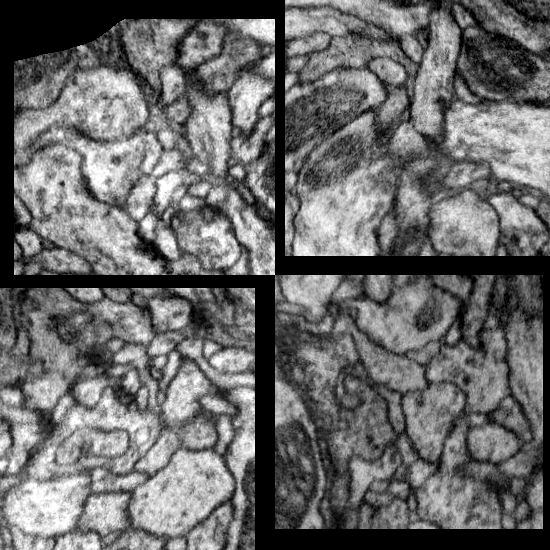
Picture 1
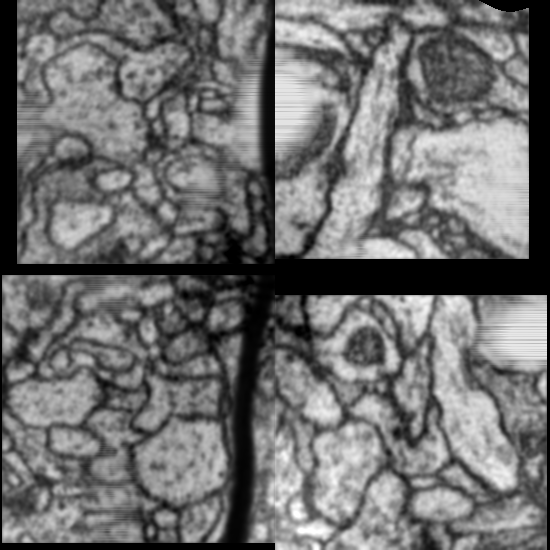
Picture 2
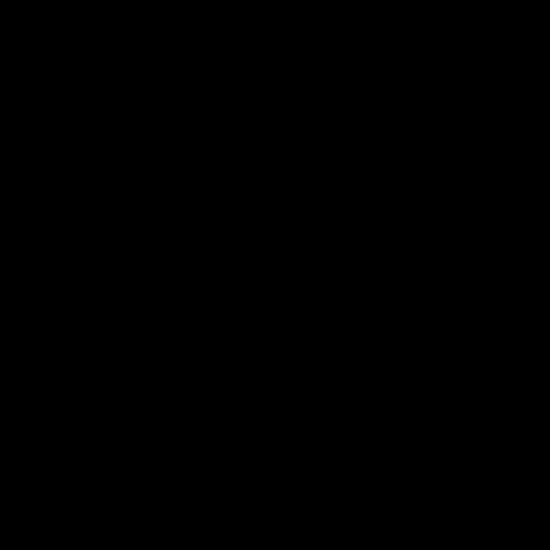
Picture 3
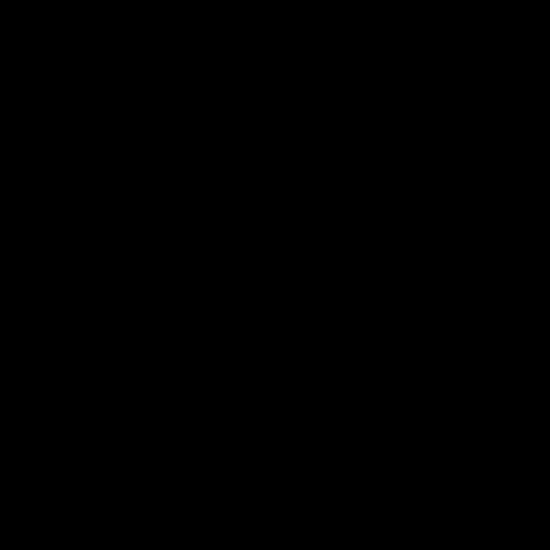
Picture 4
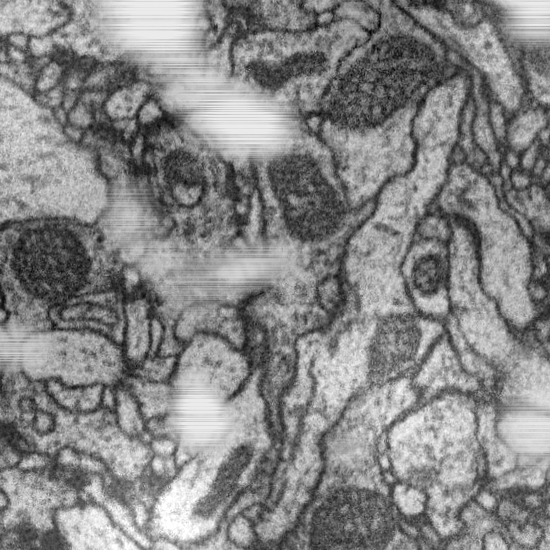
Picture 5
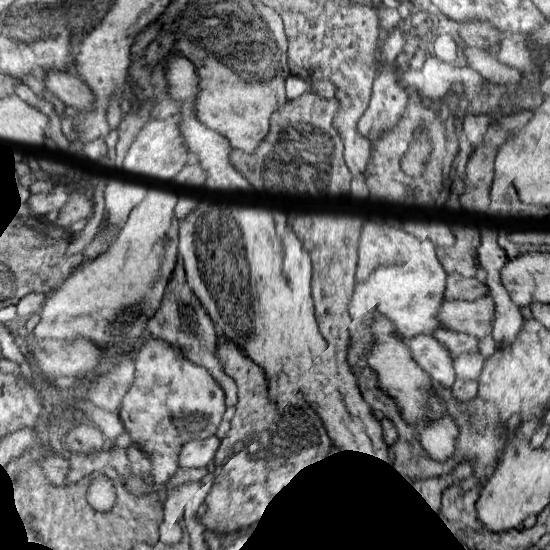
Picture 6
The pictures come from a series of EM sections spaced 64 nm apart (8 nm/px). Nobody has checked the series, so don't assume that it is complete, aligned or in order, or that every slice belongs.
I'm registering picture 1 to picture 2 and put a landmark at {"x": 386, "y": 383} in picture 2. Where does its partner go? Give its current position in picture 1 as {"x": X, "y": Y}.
{"x": 454, "y": 339}

